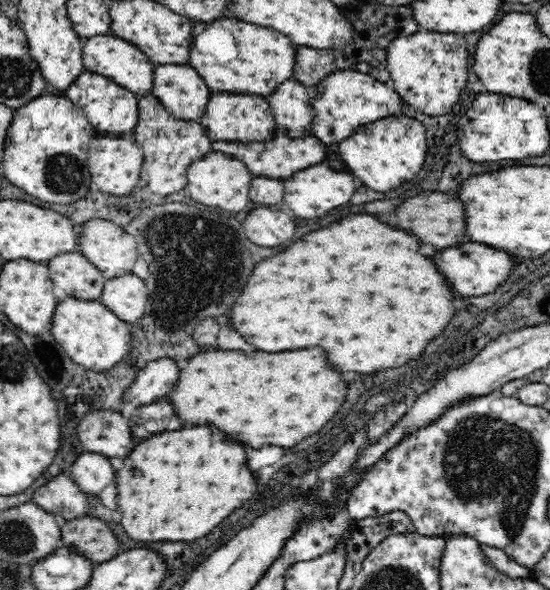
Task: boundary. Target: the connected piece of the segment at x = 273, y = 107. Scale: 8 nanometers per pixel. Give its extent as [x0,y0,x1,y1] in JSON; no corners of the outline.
[266,79,314,136]

